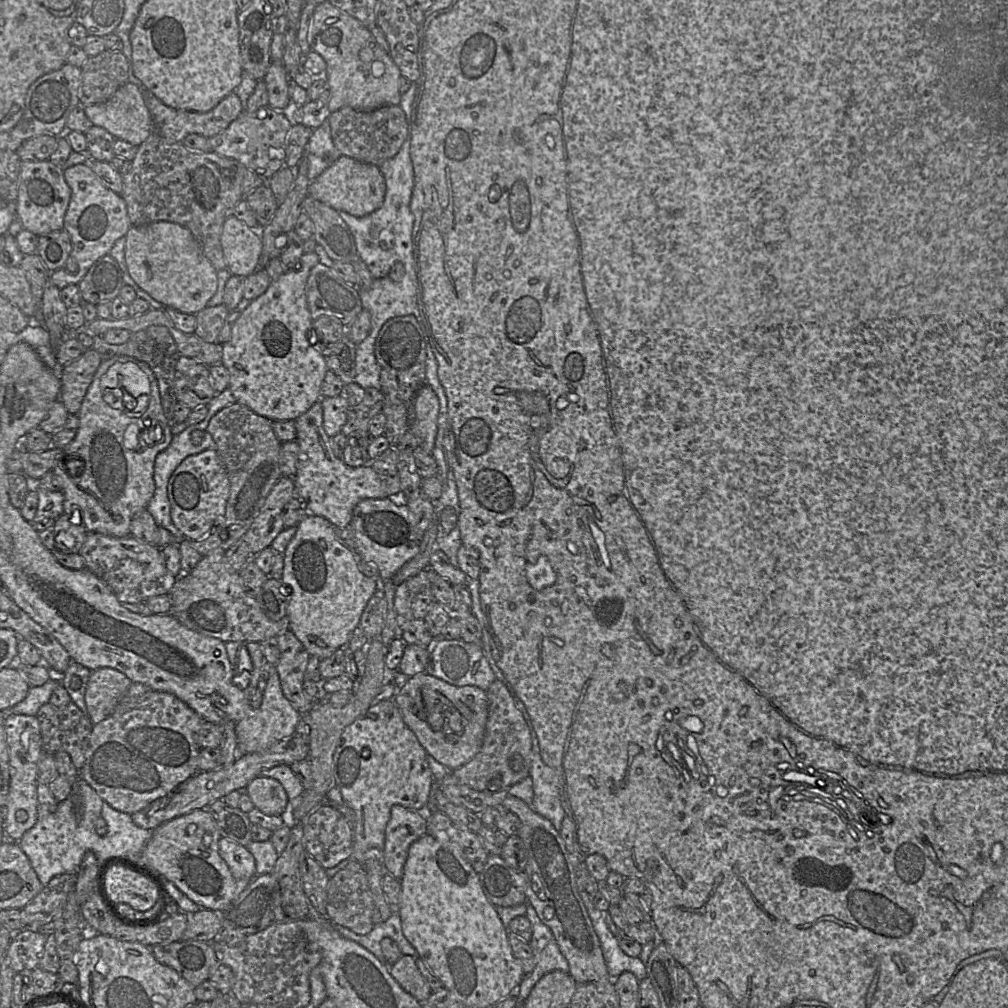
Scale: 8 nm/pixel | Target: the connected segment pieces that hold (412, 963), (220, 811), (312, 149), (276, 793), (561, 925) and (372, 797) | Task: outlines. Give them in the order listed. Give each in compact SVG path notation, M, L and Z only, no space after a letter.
M401 955L395 963L388 966L391 976L404 991L412 995L420 1003L428 999L432 989L420 973L415 957Z
M219 799L202 809L208 809L213 814L221 837L229 838L246 848L252 842L252 823L247 813L240 808L232 808Z
M326 119L319 127L313 129L302 158L307 161L307 175L310 181L330 167L340 156Z
M258 776L247 785L247 792L254 807L266 815L282 815L288 804L288 796L275 779Z
M508 795L502 802L502 808L503 811L516 814L521 821L517 836L523 841L528 853L528 863L524 870L527 901L535 908L540 920L552 931L569 964L569 974L577 984L611 980L599 938L578 892L575 872L579 857L566 849L551 821L536 813L523 800Z
M383 700L371 705L363 716L344 729L333 756L334 781L344 803L355 814L352 856L362 867L365 860L376 860L383 865L385 829L393 805L401 805L415 811L427 806L431 786L437 781L429 768L427 756L428 753L403 721L393 700Z

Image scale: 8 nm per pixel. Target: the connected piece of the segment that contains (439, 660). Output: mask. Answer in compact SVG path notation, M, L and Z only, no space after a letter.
M436 638L425 673L455 686L474 685L485 692L496 679L480 644Z

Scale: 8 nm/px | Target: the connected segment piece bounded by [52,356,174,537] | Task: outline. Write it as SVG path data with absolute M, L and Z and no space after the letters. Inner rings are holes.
M114 356L108 360L103 360L87 390L77 416L79 418L77 434L74 440L64 449L64 457L52 469L52 472L60 481L60 490L64 494L63 512L80 517L80 522L88 532L96 532L114 537L130 535L130 522L133 516L145 509L154 495L155 483L153 476L156 456L170 445L174 437L171 432L171 426L163 412L159 385L154 372L145 362L129 356ZM116 362L132 362L137 364L150 381L149 406L140 417L129 417L122 411L110 407L103 399L102 376ZM131 424L137 425L141 431L155 425L160 425L164 433L163 439L153 446L147 445L146 442L140 439L139 447L141 449L137 451L130 450L124 445L124 433Z

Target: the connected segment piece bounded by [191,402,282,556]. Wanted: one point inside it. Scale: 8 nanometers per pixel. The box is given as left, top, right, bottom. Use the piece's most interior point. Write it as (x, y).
(246, 442)

